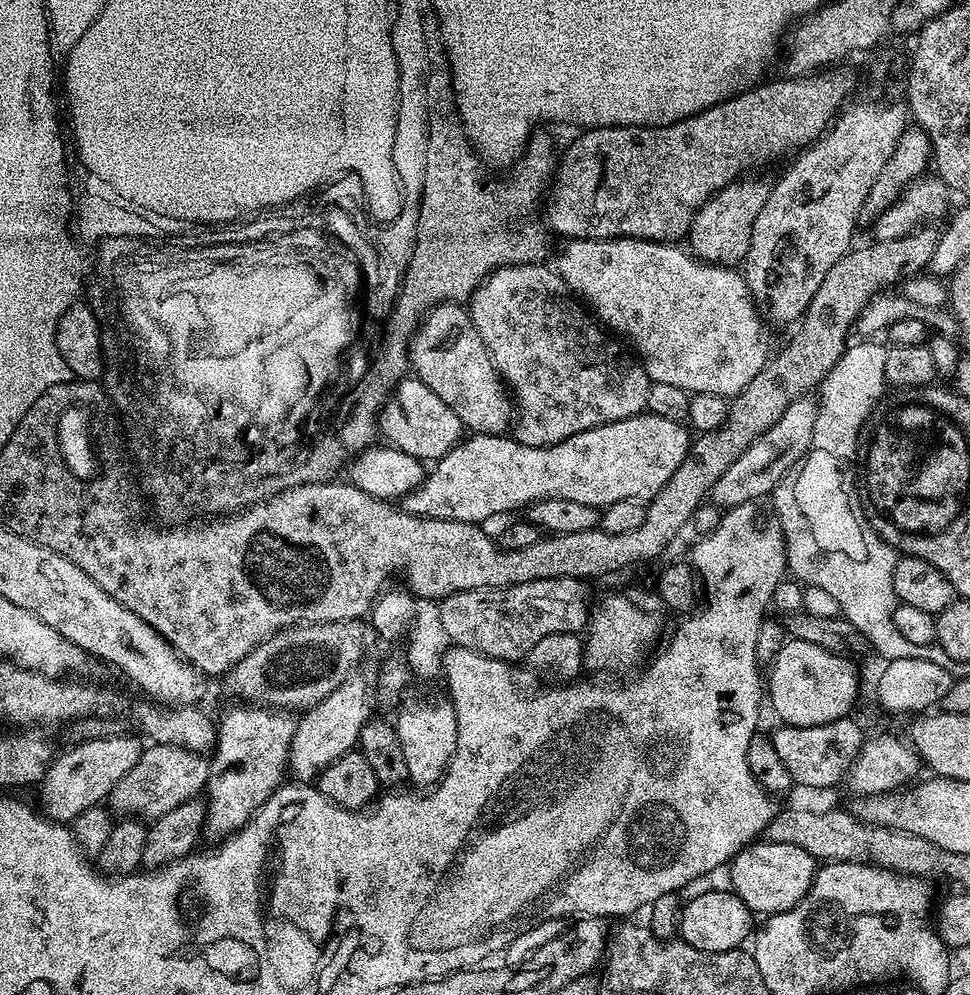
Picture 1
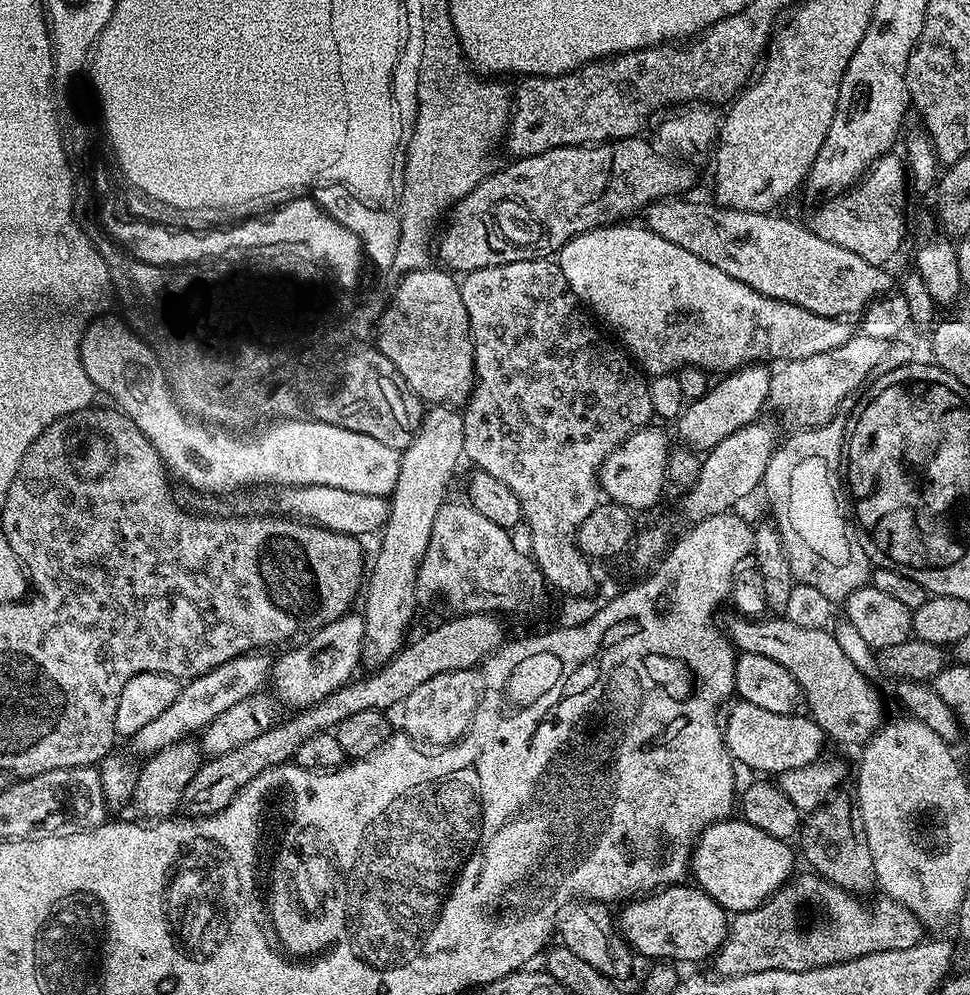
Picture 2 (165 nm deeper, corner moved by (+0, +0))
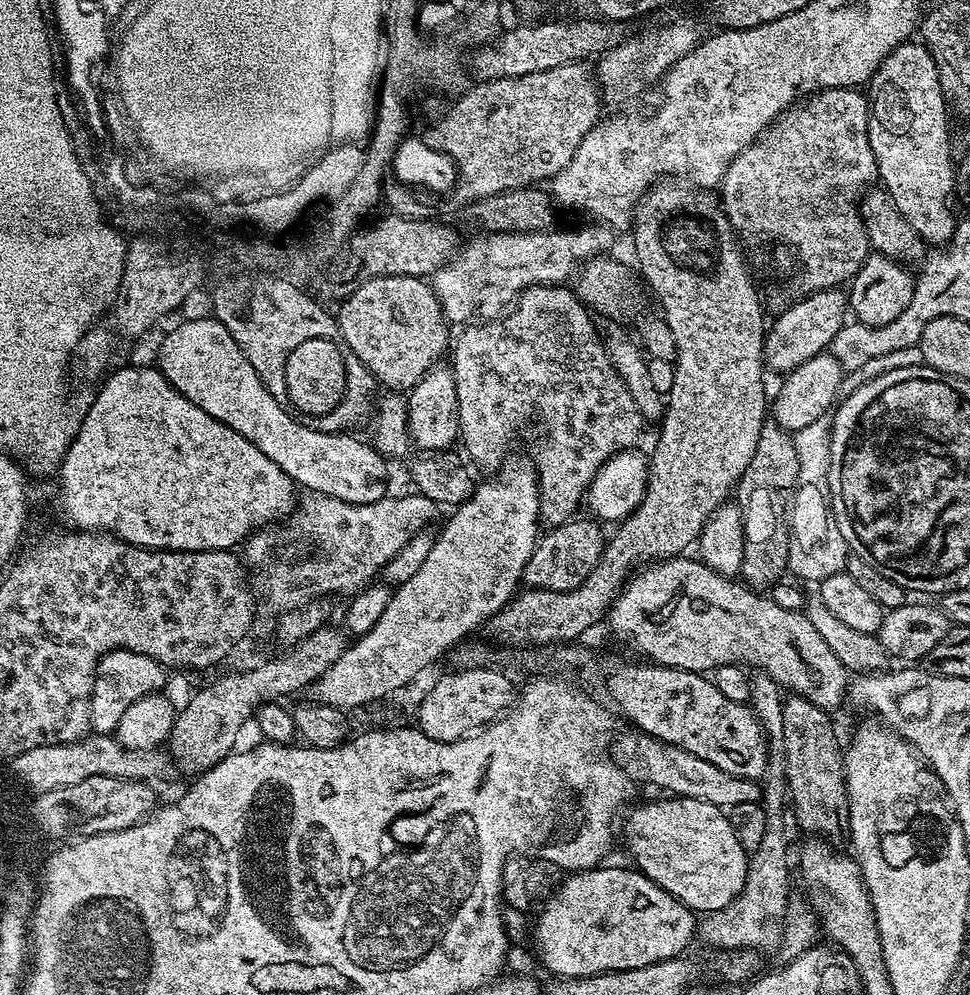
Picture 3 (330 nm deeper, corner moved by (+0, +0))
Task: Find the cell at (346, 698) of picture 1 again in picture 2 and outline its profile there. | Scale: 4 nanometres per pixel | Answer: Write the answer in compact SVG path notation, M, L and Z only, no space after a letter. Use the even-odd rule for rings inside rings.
M432 406L424 413L420 421L420 429L414 434L410 446L400 452L400 465L398 466L398 482L394 482L394 490L388 501L388 517L382 531L379 533L380 549L376 552L376 561L371 561L370 571L366 576L366 587L362 592L362 615L366 632L364 634L365 665L379 666L387 664L401 648L405 647L404 635L412 624L412 615L416 612L416 592L418 593L418 577L420 563L428 549L430 530L434 530L434 518L438 510L446 503L444 496L448 492L448 483L456 472L460 460L465 459L464 454L464 418L455 407Z

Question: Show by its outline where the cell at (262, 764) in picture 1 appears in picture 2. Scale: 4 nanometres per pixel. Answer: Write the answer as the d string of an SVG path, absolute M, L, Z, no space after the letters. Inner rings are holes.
M349 614L323 624L309 635L312 636L309 640L301 639L297 648L282 653L280 657L277 655L270 677L275 699L281 705L289 704L289 709L299 710L314 706L314 702L322 702L322 698L343 688L357 675L356 667L361 667L365 632L363 615Z

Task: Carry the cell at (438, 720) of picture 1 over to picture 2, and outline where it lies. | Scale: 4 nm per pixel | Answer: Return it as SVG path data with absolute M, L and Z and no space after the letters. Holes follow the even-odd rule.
M454 670L446 674L438 674L438 678L430 678L427 682L422 682L422 686L418 686L418 690L414 690L414 694L410 694L410 698L406 698L402 705L403 735L421 745L451 746L455 744L472 724L472 716L476 713L476 705L482 695L481 681L478 676L476 681L475 675L477 676L477 673L472 670Z

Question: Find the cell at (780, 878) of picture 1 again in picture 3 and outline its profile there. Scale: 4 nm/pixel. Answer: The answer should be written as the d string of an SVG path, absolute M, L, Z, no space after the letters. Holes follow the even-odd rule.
M669 795L664 799L668 800L652 800L649 804L640 804L628 817L623 817L624 844L632 855L631 863L643 876L662 886L662 890L666 890L675 900L682 901L697 914L717 912L730 906L730 902L744 888L750 856L739 844L729 813L698 798Z

